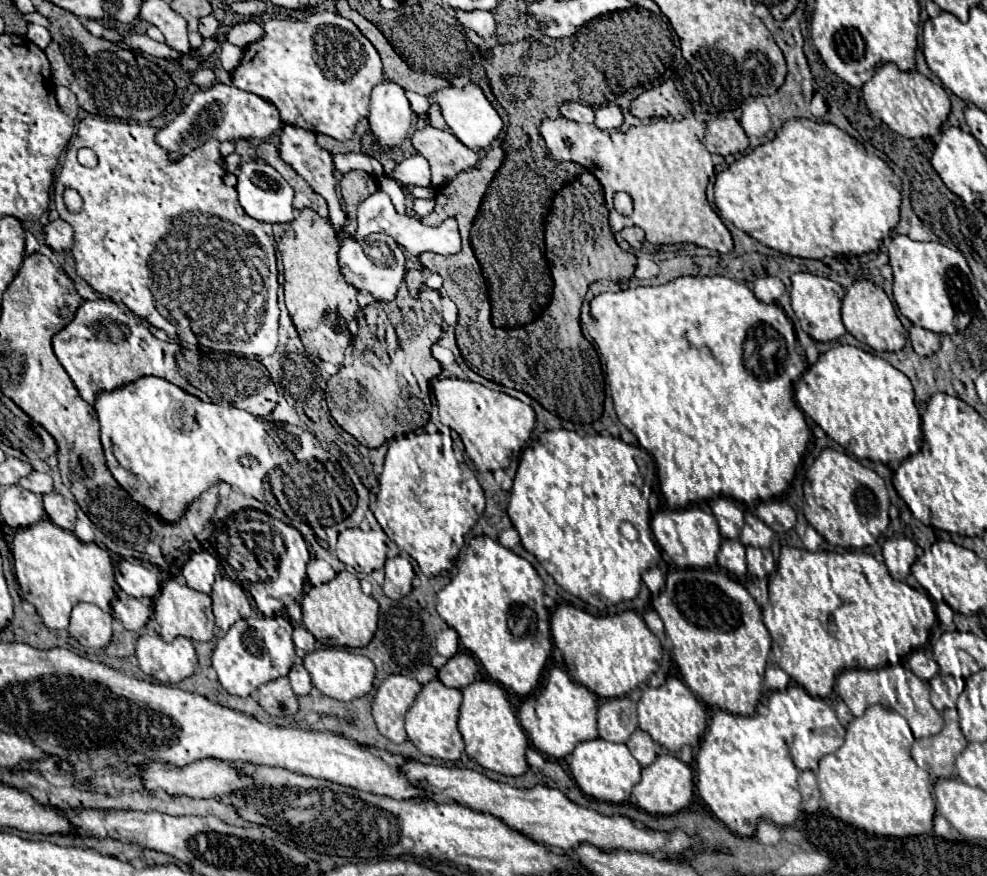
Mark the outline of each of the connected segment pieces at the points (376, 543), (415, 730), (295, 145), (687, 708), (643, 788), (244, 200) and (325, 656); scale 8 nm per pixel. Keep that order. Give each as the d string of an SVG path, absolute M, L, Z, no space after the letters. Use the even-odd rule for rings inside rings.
M347 528L347 532L339 532L337 558L345 566L353 566L357 572L371 574L373 570L381 570L381 564L385 564L385 558L387 558L387 536L375 530L363 532L361 528Z
M433 680L425 684L415 698L415 704L407 710L405 716L405 730L409 740L431 758L441 760L459 760L463 754L463 738L457 730L457 718L459 718L459 706L461 706L461 690L447 688L439 680Z
M285 126L281 130L281 138L279 138L279 154L281 158L301 176L309 182L309 186L319 192L327 204L329 204L329 220L333 224L335 230L341 230L343 222L345 222L345 212L339 206L339 200L335 196L335 176L333 176L333 158L327 150L323 150L317 142L315 142L315 134L297 126Z
M667 678L667 682L659 688L645 688L641 700L637 702L637 712L639 712L639 728L647 732L657 744L661 744L671 752L679 752L683 746L697 748L699 740L707 730L705 706L679 678Z
M671 754L657 756L657 760L651 766L643 768L641 782L633 788L633 796L637 800L637 806L649 814L669 816L669 814L681 812L683 808L689 806L693 798L693 772L687 764L683 764Z
M261 160L243 164L237 172L237 192L239 192L239 204L251 218L259 222L269 222L269 224L293 220L293 188L269 164Z
M321 648L321 650L313 650L313 652L305 654L303 664L305 664L307 672L311 674L313 686L321 694L325 694L329 698L335 698L339 702L349 702L353 698L361 698L361 696L365 696L373 688L375 664L367 656L353 654L347 648Z

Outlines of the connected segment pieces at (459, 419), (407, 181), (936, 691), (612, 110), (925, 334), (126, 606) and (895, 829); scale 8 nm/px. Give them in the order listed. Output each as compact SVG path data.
M435 378L431 380L431 388L437 398L441 422L461 436L465 452L469 454L477 470L505 470L513 460L521 456L521 450L535 426L535 412L531 406L523 404L517 398L511 398L505 392L489 390L471 380Z
M413 154L411 158L399 162L393 172L389 174L391 180L399 182L399 184L405 184L407 188L413 188L413 186L429 186L431 182L431 172L429 172L429 164L423 156L419 154Z
M937 675L929 681L930 700L938 711L953 708L964 690L965 680L958 678L957 681L952 676Z
M609 104L605 108L597 108L597 120L595 126L601 130L609 130L609 128L617 128L621 126L625 120L623 110L617 104Z
M919 326L911 328L909 338L911 338L911 344L919 356L931 356L941 348L941 344L939 344L941 336L935 332L929 332L925 328L919 328Z
M114 584L116 598L113 601L113 615L127 630L141 630L151 618L151 608L139 602L133 596L127 596L117 584Z
M879 704L867 708L867 712L859 718L853 718L847 724L847 736L845 744L833 752L823 756L819 760L819 774L817 782L821 788L821 796L827 802L829 812L875 836L895 836L895 838L907 838L907 836L921 836L933 832L933 816L935 816L935 800L931 794L931 778L927 770L919 768L915 760L911 758L909 740L901 734L899 722L901 716L889 708L883 708Z

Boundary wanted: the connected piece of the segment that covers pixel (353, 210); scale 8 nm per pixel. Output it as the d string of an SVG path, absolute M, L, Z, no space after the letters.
M355 172L355 174L345 174L340 182L340 187L347 216L344 231L352 237L357 228L358 206L363 198L367 198L369 194L373 194L377 190L377 182L367 172Z

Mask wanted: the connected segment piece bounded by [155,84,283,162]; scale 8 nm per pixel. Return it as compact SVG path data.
M215 84L209 90L199 90L191 104L175 120L163 124L155 134L155 142L167 152L169 162L179 162L185 154L191 154L195 148L203 146L209 136L219 142L235 142L241 138L267 140L281 126L283 122L279 120L275 106L267 100L235 86Z

